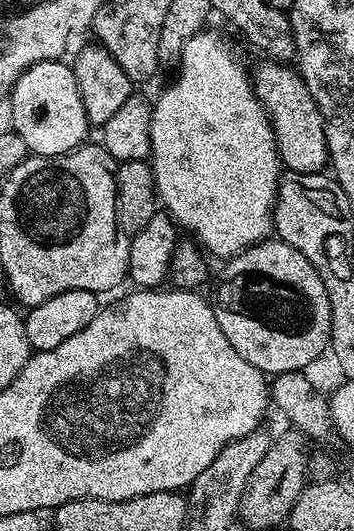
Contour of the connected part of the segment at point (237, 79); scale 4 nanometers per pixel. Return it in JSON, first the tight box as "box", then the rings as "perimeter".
{"box":[151,29,283,261],"perimeter":[[[204,29],[185,41],[181,58],[175,64],[175,70],[177,70],[177,76],[174,77],[173,84],[158,99],[155,99],[151,117],[151,166],[157,186],[157,198],[160,206],[173,218],[174,223],[182,232],[190,231],[191,234],[198,235],[198,237],[193,237],[199,240],[200,246],[210,256],[218,255],[221,261],[228,261],[240,251],[246,251],[247,248],[254,247],[274,234],[273,207],[277,204],[277,186],[283,174],[281,154],[277,152],[277,138],[273,132],[273,125],[269,122],[268,115],[265,114],[265,108],[257,99],[257,94],[253,92],[250,72],[247,67],[245,71],[240,57],[233,52],[231,44],[225,43],[224,37],[219,32]]]}

